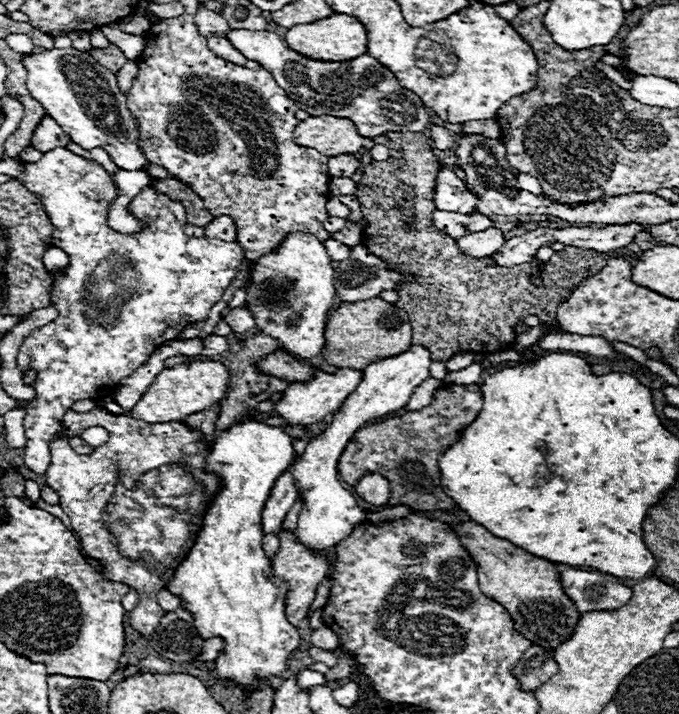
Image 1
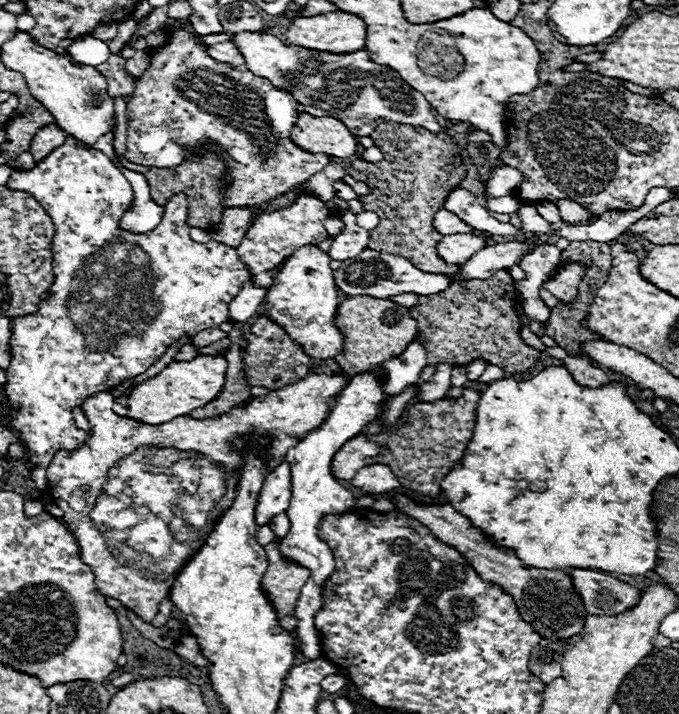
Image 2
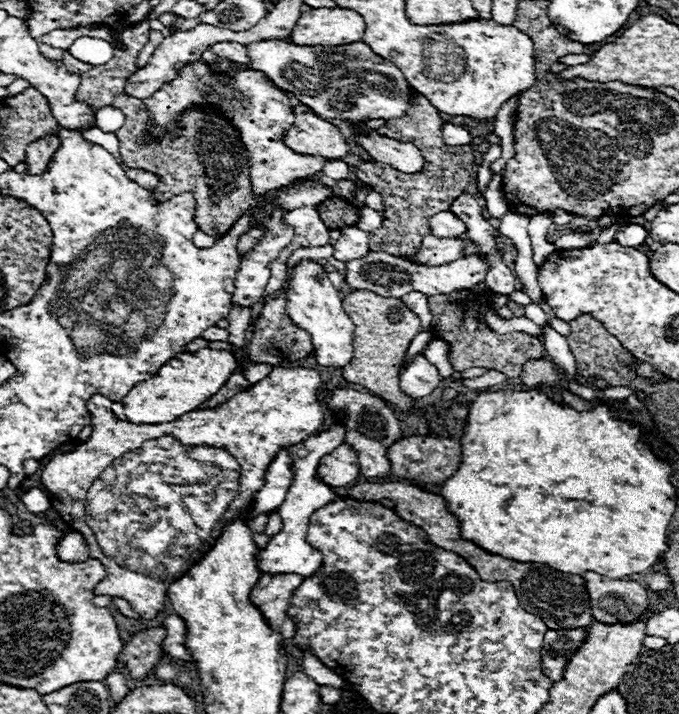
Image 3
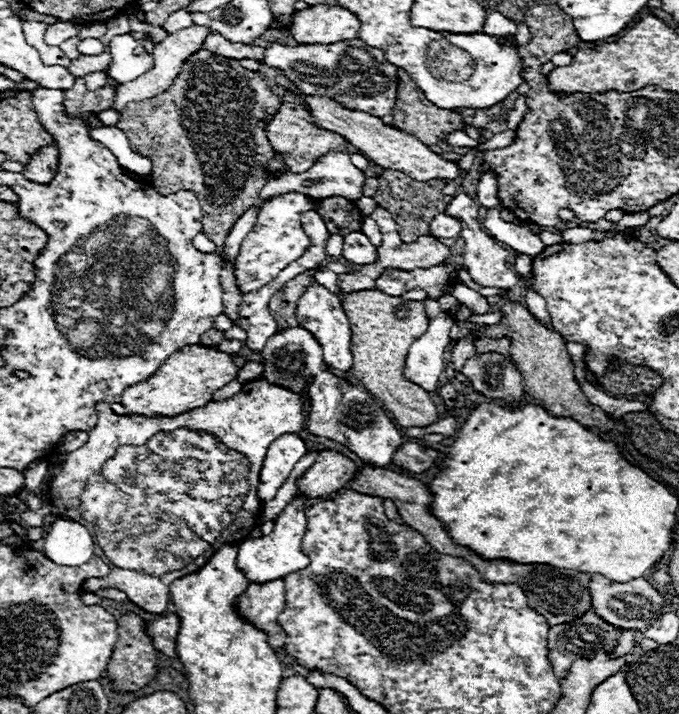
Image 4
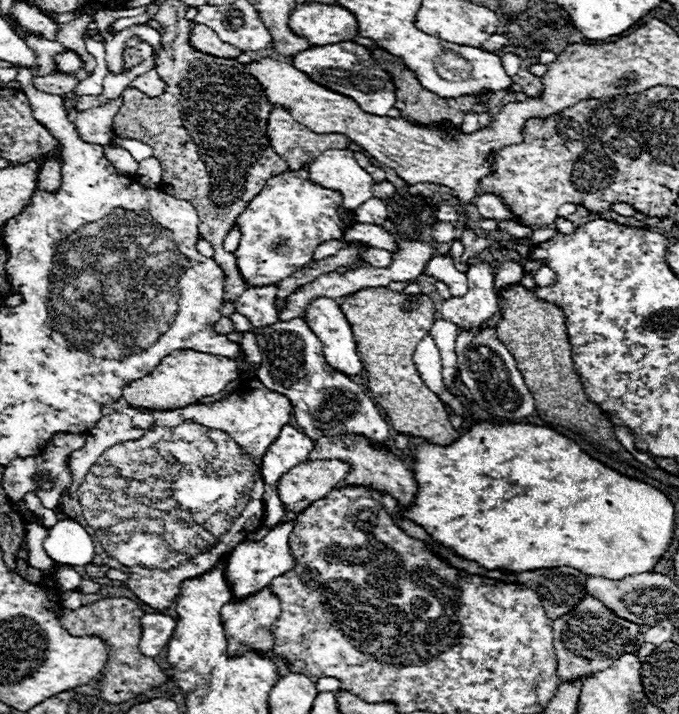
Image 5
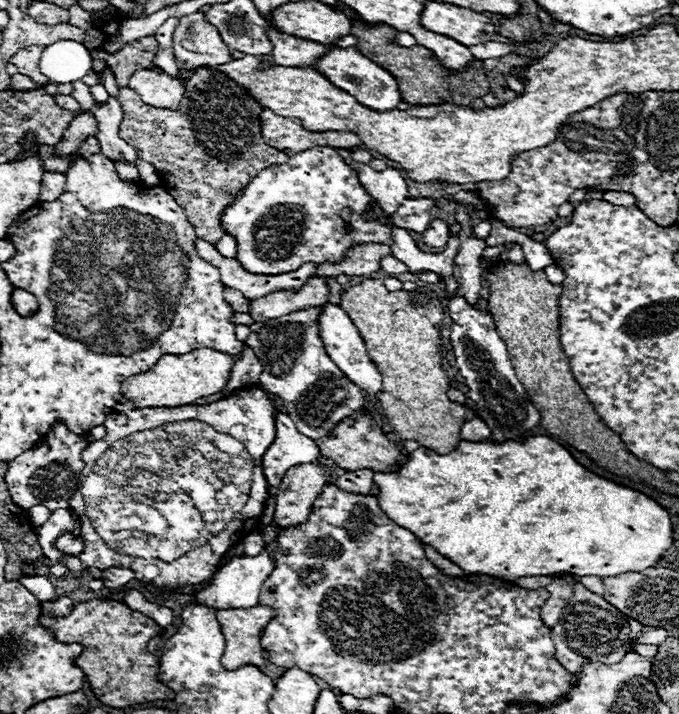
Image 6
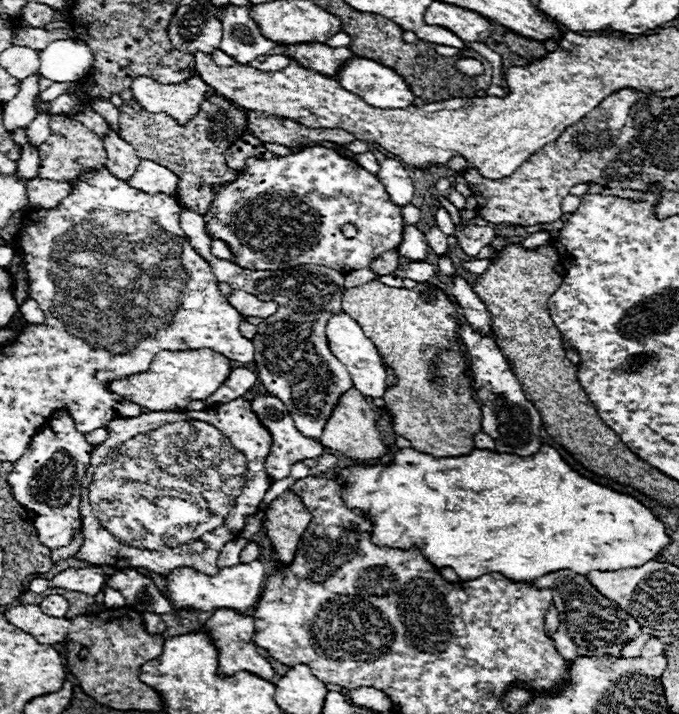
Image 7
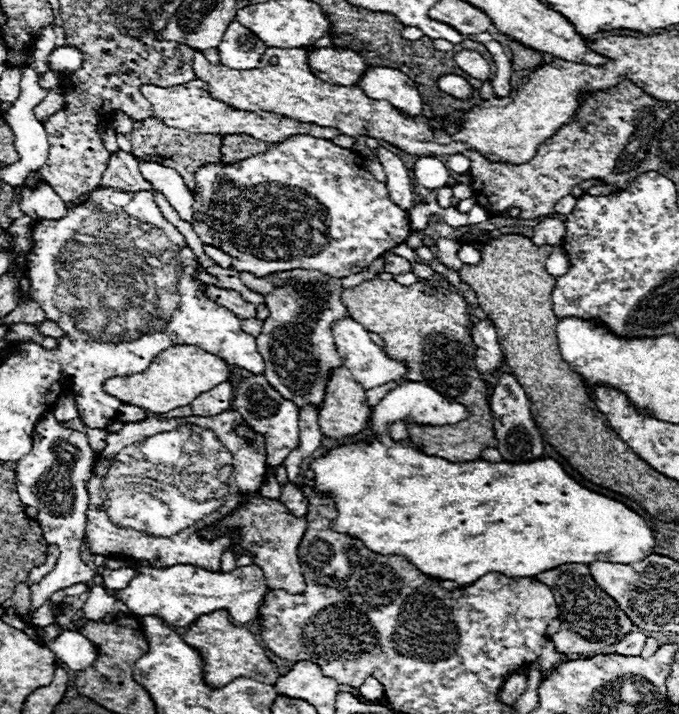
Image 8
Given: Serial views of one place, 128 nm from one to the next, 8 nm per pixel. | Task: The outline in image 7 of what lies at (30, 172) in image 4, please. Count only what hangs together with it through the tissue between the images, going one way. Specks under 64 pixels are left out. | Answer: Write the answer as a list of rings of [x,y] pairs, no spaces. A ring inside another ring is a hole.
[[[34,178],[28,184],[28,208],[56,208],[70,194],[70,184]]]

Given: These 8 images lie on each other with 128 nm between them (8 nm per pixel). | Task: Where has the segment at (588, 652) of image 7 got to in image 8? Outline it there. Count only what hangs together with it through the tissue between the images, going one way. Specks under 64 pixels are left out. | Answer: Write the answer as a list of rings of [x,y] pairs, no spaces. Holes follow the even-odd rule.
[[[566,564],[552,570],[546,570],[536,576],[538,582],[546,584],[558,606],[558,618],[562,622],[562,628],[558,634],[554,634],[550,640],[562,654],[580,654],[580,656],[596,656],[602,654],[604,648],[618,644],[626,634],[632,632],[634,624],[632,620],[620,610],[620,606],[606,594],[594,578],[588,572],[588,566],[584,564]]]

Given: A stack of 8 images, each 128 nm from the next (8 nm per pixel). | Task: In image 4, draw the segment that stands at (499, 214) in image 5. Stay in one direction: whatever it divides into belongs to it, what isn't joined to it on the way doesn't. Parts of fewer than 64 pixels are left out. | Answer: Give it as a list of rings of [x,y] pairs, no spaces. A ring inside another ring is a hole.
[[[488,170],[480,174],[478,180],[478,192],[476,192],[476,200],[480,206],[484,206],[486,210],[494,208],[498,202],[498,186],[496,186],[496,176]]]

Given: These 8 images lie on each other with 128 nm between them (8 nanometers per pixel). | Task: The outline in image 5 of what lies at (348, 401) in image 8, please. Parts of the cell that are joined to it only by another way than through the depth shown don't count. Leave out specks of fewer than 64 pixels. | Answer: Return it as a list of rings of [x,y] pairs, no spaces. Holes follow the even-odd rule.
[[[322,436],[320,440],[314,440],[314,452],[310,452],[310,460],[332,460],[338,458],[342,462],[350,464],[348,474],[348,486],[370,486],[376,492],[386,492],[402,508],[410,508],[416,502],[418,484],[414,480],[414,474],[406,468],[402,460],[392,456],[390,452],[376,450],[368,444],[368,440],[362,440],[360,436]]]

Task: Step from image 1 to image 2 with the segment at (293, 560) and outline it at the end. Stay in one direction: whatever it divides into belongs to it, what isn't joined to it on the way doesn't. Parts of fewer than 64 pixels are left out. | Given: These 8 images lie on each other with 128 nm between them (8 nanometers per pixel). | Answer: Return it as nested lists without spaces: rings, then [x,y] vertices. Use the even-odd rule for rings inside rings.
[[[278,542],[268,544],[266,546],[266,554],[268,554],[268,570],[264,574],[264,592],[268,594],[268,598],[272,600],[276,612],[278,612],[278,620],[284,628],[288,630],[296,630],[298,626],[298,618],[296,618],[296,602],[300,598],[300,590],[306,584],[306,580],[310,578],[310,570],[290,562],[282,556]]]

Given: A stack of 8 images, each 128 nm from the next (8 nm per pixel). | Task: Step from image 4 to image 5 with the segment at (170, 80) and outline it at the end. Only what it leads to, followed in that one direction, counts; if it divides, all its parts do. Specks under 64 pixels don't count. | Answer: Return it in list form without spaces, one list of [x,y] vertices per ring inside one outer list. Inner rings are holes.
[[[116,98],[104,106],[78,112],[78,116],[74,120],[78,134],[86,142],[106,146],[110,142],[110,134],[112,134],[112,118],[118,114],[120,106],[122,106],[122,98]]]

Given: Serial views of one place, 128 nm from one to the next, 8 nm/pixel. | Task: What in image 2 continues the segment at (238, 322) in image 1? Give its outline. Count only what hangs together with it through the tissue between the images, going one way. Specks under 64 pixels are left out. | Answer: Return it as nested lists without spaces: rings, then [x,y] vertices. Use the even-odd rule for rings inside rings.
[[[252,280],[246,282],[242,286],[242,292],[238,292],[238,296],[230,302],[228,312],[230,312],[230,320],[232,322],[248,322],[256,316],[256,308],[262,304],[266,296],[266,290],[262,288],[254,288]]]

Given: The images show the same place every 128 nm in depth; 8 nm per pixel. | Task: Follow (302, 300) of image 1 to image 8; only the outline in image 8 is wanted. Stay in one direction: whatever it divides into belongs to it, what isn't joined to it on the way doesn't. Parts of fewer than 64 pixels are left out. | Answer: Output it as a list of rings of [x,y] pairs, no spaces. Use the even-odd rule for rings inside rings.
[[[342,318],[342,320],[336,320],[332,324],[332,338],[334,338],[334,346],[336,346],[336,352],[338,356],[342,356],[342,364],[350,370],[350,374],[354,376],[354,380],[358,380],[358,384],[364,388],[364,390],[370,390],[370,388],[376,388],[380,384],[386,384],[390,380],[396,380],[396,378],[404,378],[404,372],[406,372],[406,366],[392,360],[386,352],[382,352],[368,336],[368,332],[362,328],[362,324],[358,324],[356,320],[352,318]]]

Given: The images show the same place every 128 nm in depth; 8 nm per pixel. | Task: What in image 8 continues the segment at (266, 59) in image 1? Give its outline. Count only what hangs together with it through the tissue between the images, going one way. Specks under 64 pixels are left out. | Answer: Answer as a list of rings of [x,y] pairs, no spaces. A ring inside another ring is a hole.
[[[368,66],[360,80],[356,82],[358,88],[362,88],[370,98],[374,100],[388,100],[394,108],[418,116],[422,114],[422,98],[412,86],[414,82],[398,72],[396,68],[380,68],[380,66]]]

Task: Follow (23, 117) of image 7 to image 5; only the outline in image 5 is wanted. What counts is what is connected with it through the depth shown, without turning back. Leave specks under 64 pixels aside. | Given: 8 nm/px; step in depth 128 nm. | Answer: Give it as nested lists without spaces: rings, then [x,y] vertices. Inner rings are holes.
[[[31,33],[27,37],[28,47],[34,48],[34,52],[38,52],[38,60],[40,60],[40,70],[32,70],[32,76],[46,76],[52,74],[56,70],[56,62],[54,56],[66,52],[66,48],[57,41],[46,40],[37,33]]]

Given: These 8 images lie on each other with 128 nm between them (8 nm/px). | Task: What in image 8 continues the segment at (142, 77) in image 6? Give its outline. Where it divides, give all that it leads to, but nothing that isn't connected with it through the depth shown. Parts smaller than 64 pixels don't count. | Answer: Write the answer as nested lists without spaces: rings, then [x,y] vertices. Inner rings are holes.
[[[194,78],[188,84],[180,84],[180,86],[170,86],[170,88],[162,88],[162,86],[154,86],[154,84],[142,84],[140,88],[142,96],[152,104],[152,112],[156,118],[160,118],[166,126],[172,128],[180,128],[186,132],[194,132],[194,134],[250,134],[256,140],[262,142],[282,142],[288,140],[292,136],[298,134],[308,134],[308,136],[318,136],[318,138],[336,138],[340,136],[338,128],[324,128],[324,126],[316,126],[316,124],[304,124],[280,114],[272,114],[272,112],[242,112],[242,110],[234,110],[228,104],[210,98],[208,92],[208,84]]]

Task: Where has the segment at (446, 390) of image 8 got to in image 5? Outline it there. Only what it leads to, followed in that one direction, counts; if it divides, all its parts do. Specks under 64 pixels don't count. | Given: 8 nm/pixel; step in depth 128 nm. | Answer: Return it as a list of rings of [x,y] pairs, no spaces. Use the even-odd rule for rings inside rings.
[[[364,288],[342,300],[342,312],[352,326],[358,356],[368,374],[368,388],[376,404],[380,404],[396,432],[430,438],[438,446],[448,446],[458,438],[440,398],[426,388],[412,362],[414,348],[426,332],[430,332],[436,310],[428,296],[408,296],[390,292],[388,288]]]

